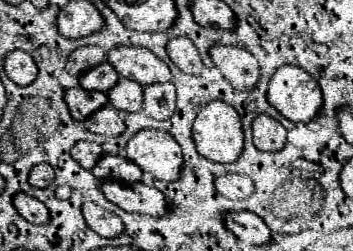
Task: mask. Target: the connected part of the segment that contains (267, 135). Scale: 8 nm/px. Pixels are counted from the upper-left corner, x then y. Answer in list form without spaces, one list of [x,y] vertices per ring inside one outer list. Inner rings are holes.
[[[259,114],[253,120],[253,144],[265,152],[279,152],[285,146],[287,130],[269,114]]]

